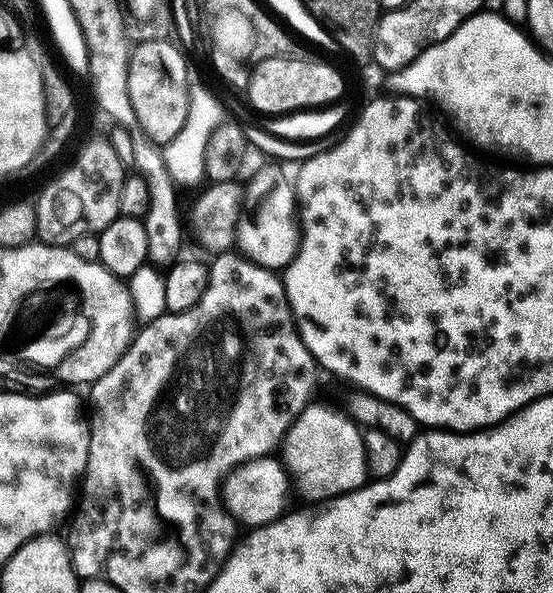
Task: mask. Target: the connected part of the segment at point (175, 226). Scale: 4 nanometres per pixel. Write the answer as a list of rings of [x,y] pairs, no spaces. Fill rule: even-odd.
[[[117,126],[112,134],[109,134],[109,141],[112,148],[117,154],[121,163],[131,168],[134,162],[139,166],[138,173],[148,180],[149,184],[149,206],[148,212],[143,217],[143,223],[147,230],[147,254],[149,255],[148,263],[156,266],[158,269],[165,270],[177,263],[181,252],[181,238],[183,230],[181,220],[178,217],[177,198],[175,191],[176,185],[170,178],[169,171],[166,168],[164,155],[154,146],[145,146],[141,138],[130,132],[127,127]],[[131,140],[133,148],[131,149]]]

